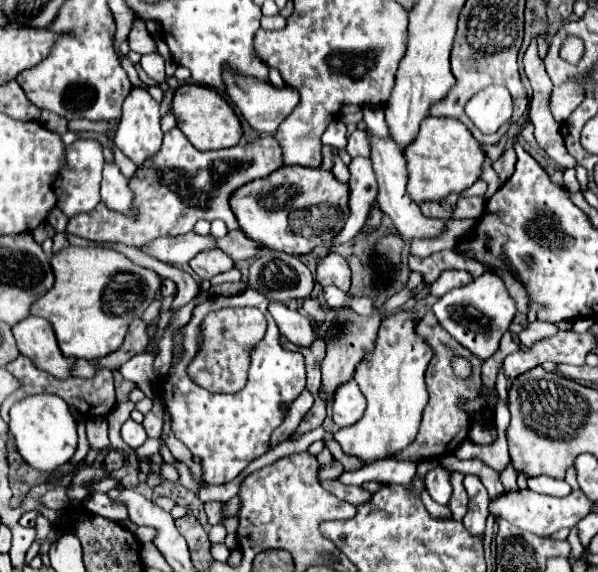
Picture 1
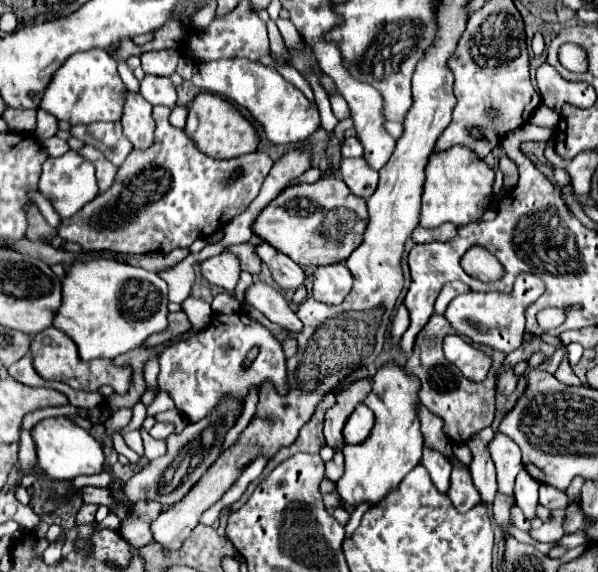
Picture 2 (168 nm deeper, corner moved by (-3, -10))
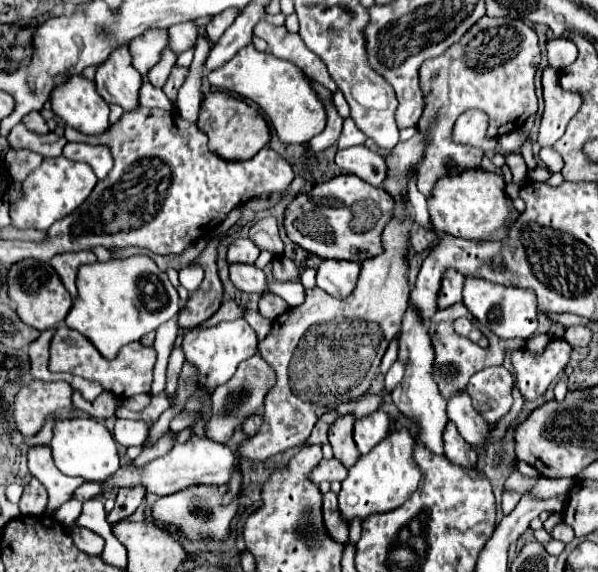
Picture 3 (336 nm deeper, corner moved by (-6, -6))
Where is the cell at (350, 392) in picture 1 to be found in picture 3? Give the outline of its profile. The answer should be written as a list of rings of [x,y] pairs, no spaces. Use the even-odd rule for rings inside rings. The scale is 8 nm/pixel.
[[[376,410],[374,414],[362,418],[354,424],[354,442],[360,450],[360,454],[368,454],[378,442],[388,438],[390,432],[392,432],[392,428],[390,428],[388,414],[382,410]]]

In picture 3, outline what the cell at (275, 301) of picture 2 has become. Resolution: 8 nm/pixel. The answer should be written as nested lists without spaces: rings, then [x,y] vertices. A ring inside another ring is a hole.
[[[230,264],[230,280],[242,292],[266,292],[266,276],[254,264]]]

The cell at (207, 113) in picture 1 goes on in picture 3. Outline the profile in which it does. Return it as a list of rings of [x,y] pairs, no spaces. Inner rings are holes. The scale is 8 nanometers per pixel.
[[[220,90],[204,96],[198,128],[208,134],[210,150],[214,150],[218,156],[226,160],[250,160],[270,142],[270,128],[262,118],[262,114],[244,100],[234,98]]]

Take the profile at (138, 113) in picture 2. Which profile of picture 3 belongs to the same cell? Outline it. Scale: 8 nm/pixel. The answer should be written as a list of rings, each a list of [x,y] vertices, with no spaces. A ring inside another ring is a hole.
[[[128,46],[112,50],[108,60],[96,68],[96,88],[108,104],[120,104],[124,110],[138,108],[140,86],[142,76],[132,66]]]

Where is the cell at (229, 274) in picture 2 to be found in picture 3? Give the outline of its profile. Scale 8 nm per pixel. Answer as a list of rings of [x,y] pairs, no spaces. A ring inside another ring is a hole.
[[[238,236],[228,246],[228,262],[256,262],[260,250],[248,236]]]

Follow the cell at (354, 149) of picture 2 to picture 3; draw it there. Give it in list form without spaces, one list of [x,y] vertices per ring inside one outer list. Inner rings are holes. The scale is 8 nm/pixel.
[[[346,118],[344,120],[344,128],[342,128],[342,134],[338,138],[338,148],[348,148],[348,146],[356,146],[356,144],[364,144],[366,142],[366,136],[356,128],[354,120]]]

